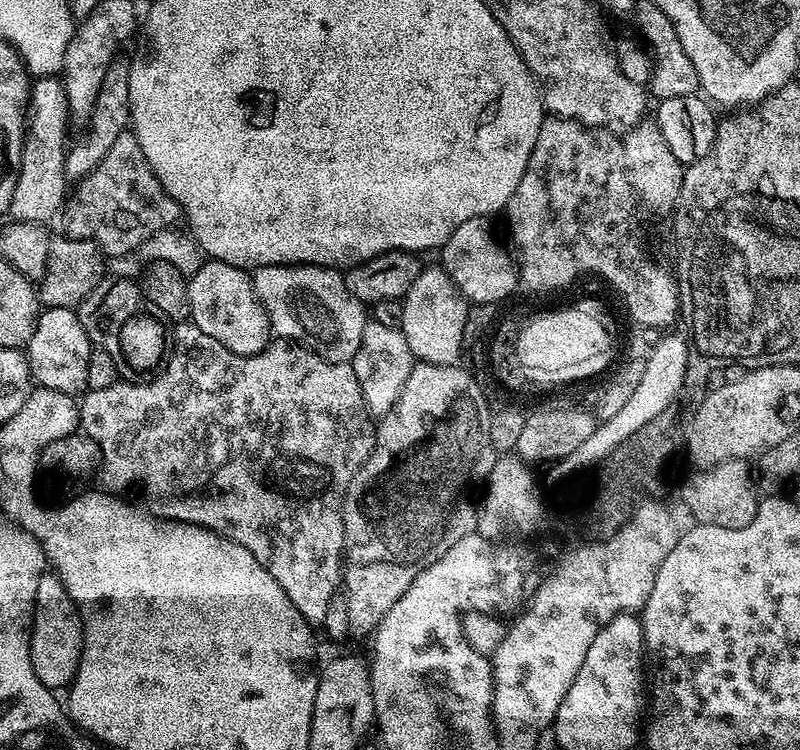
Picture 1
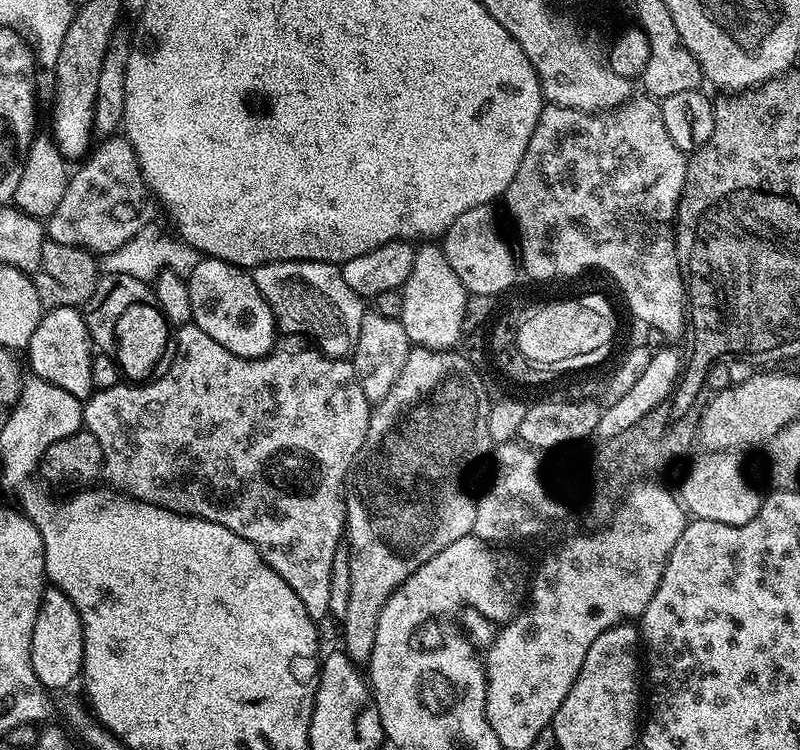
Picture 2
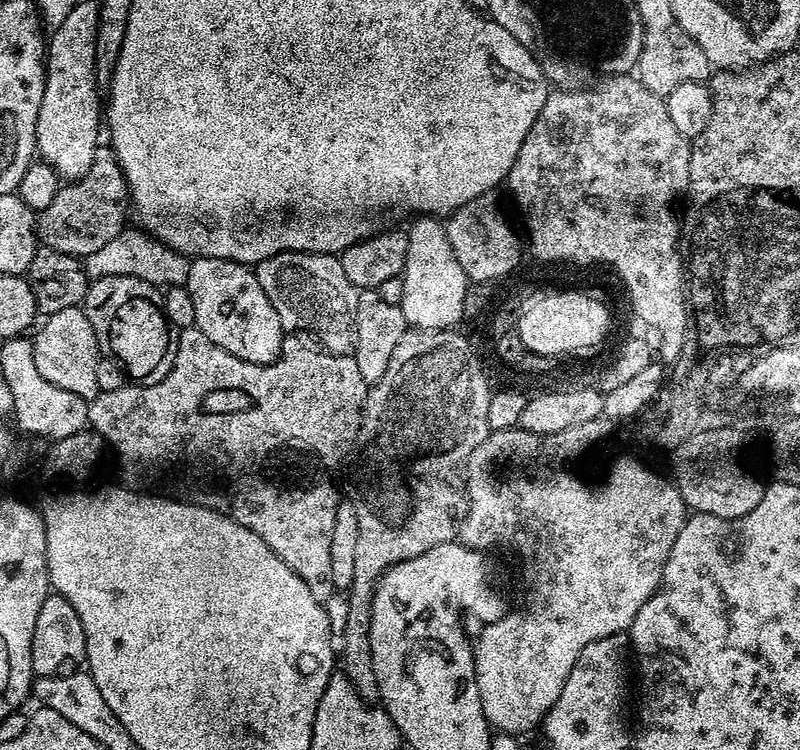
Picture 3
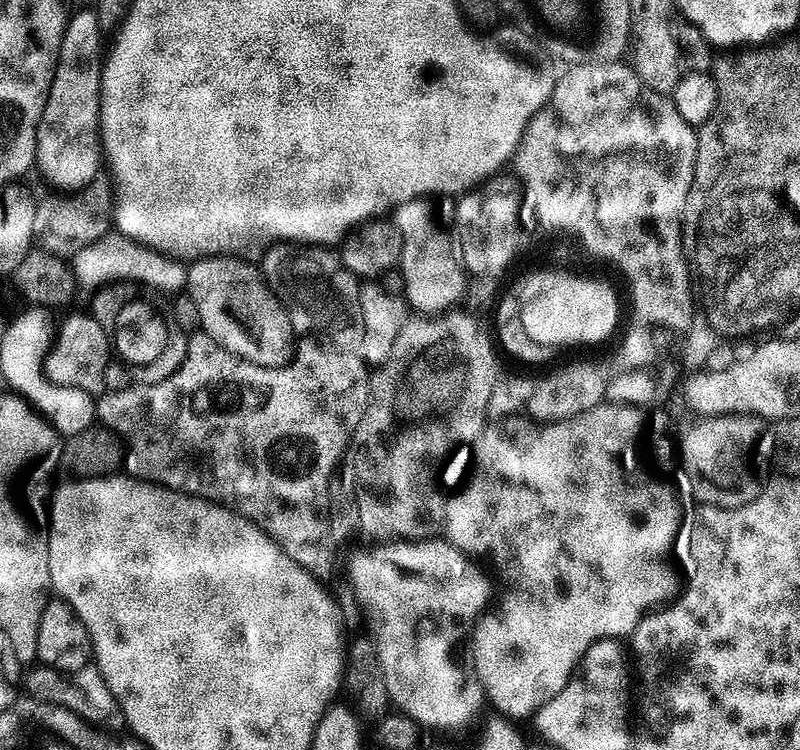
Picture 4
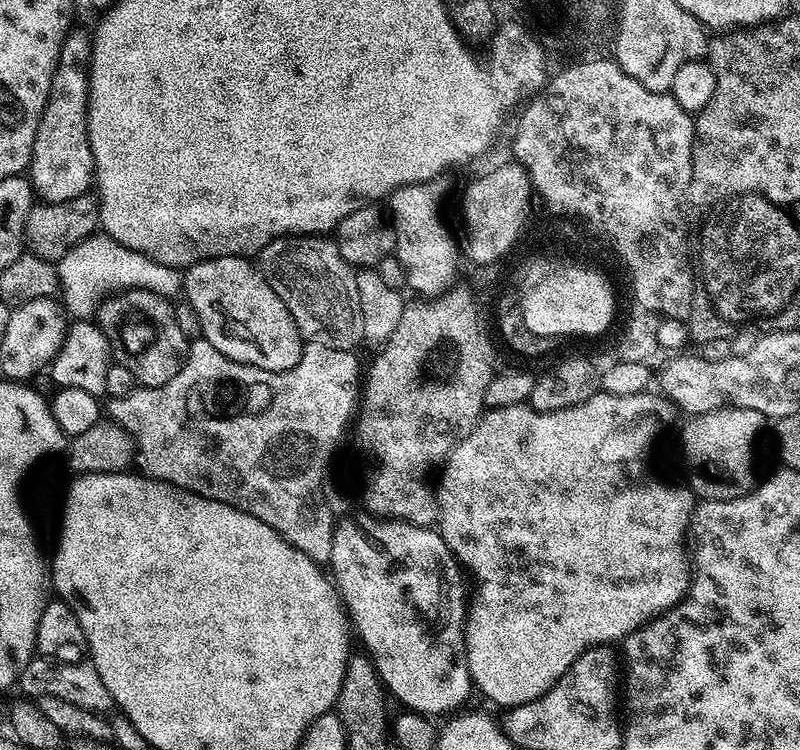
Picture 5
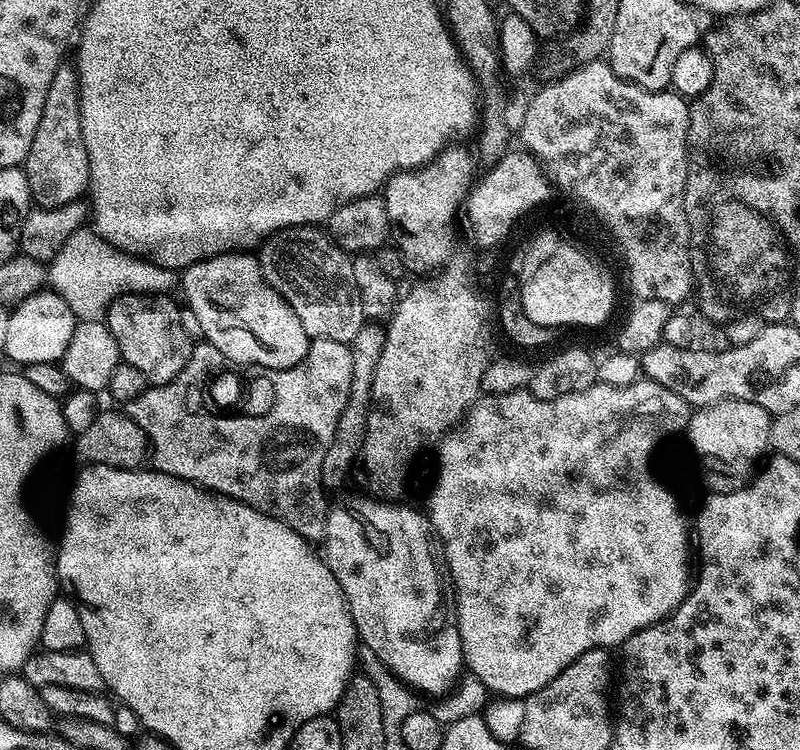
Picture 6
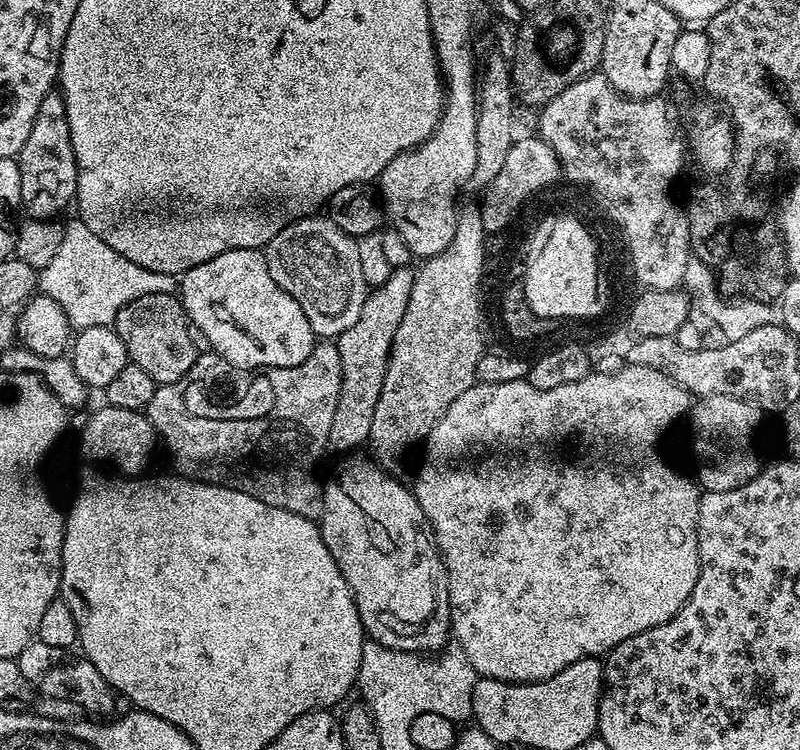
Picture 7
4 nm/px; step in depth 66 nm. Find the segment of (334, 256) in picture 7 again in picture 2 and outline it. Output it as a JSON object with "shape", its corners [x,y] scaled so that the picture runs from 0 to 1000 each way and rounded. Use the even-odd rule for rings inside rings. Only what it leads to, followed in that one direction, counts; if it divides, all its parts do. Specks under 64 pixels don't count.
{"shape":[[[349,347],[324,352],[314,359],[313,367],[328,397],[333,397],[351,444],[376,443],[380,448],[391,448],[406,475],[439,476],[458,409],[451,395],[433,381],[433,371],[428,371],[421,353],[401,347]]]}

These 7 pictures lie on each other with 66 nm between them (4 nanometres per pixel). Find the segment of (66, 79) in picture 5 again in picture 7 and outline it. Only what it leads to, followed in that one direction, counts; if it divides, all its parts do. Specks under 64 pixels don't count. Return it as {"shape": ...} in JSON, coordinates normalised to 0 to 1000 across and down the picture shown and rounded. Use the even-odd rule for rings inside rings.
{"shape":[[[66,120],[53,131],[43,168],[38,168],[38,184],[28,195],[23,209],[25,236],[28,237],[29,276],[35,277],[34,287],[40,291],[70,291],[84,272],[95,264],[98,227],[93,211],[93,195],[88,189],[88,168],[83,157],[80,129]]]}

